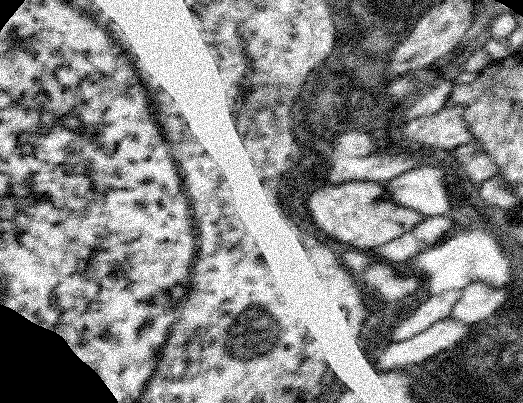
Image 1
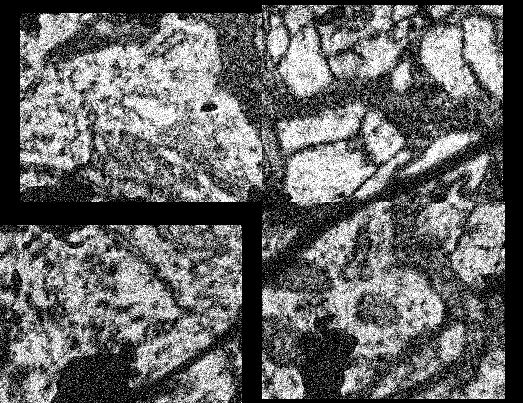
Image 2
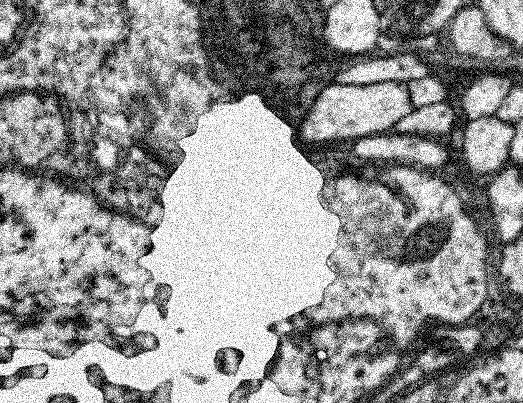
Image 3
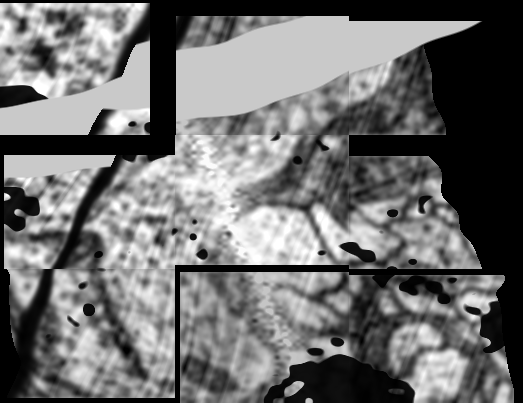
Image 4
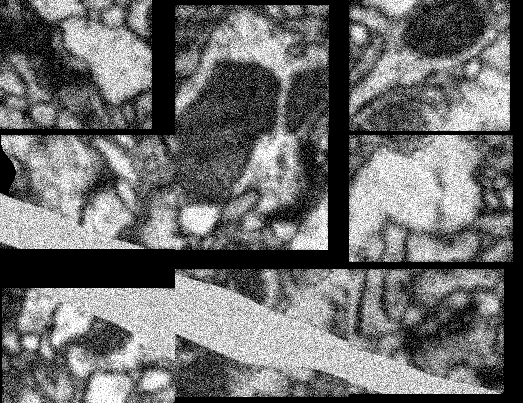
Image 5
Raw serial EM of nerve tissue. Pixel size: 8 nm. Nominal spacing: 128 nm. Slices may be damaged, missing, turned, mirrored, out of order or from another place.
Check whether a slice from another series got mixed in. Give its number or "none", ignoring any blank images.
5

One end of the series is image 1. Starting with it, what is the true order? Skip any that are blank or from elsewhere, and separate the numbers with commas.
1, 2, 4, 3

